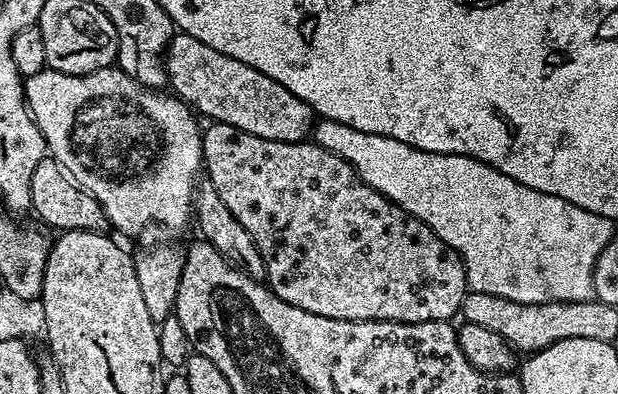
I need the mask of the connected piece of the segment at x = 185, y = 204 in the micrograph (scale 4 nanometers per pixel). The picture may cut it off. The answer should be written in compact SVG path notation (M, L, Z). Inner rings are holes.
M117 65L97 69L93 73L85 73L84 75L70 75L69 73L44 69L36 75L26 76L25 98L27 106L31 108L32 115L35 116L35 123L38 124L45 137L50 158L57 160L71 174L72 179L79 186L85 188L93 197L97 197L103 211L107 214L108 222L117 230L124 231L127 235L135 235L150 219L156 219L159 223L183 223L186 219L189 219L189 212L193 207L193 192L197 187L195 174L201 171L203 140L201 138L201 127L195 124L196 116L193 114L192 108L184 103L182 99L171 93L163 96L163 93L158 90L143 86L132 75L126 75Z

